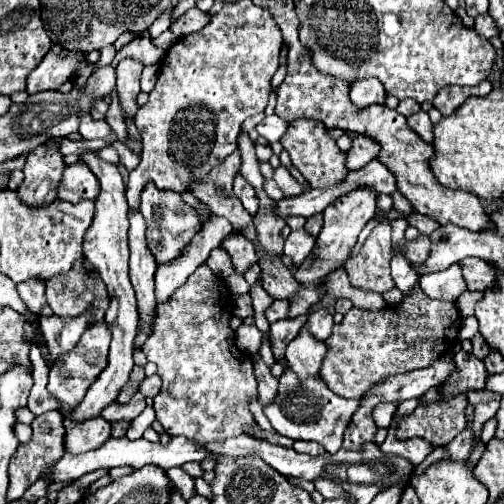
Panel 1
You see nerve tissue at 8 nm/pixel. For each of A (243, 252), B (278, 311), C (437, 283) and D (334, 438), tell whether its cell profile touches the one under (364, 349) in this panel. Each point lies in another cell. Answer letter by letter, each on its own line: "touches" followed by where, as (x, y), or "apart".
A: apart
B: apart
C: touches (432, 297)
D: touches (333, 391)

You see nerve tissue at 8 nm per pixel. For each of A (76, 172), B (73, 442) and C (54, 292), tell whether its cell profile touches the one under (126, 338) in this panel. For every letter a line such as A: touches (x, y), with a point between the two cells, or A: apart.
A: touches (94, 176)
B: touches (83, 420)
C: touches (103, 283)

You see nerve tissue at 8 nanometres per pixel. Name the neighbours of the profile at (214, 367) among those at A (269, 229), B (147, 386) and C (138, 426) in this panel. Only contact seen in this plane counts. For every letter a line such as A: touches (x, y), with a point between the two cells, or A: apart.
A: apart
B: touches (161, 384)
C: touches (155, 412)

